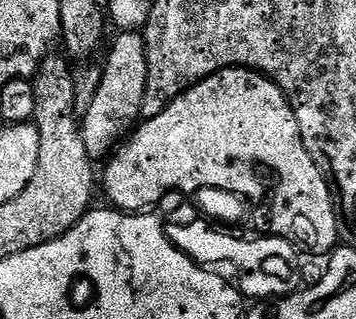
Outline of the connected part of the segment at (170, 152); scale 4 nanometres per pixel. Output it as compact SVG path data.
M224 70L222 72L215 72L207 77L206 80L200 80L192 88L187 89L183 95L175 99L175 103L169 105L165 110L161 110L161 114L157 114L151 120L143 120L141 126L136 127L133 134L128 135L125 142L120 143L114 155L106 161L106 164L108 163L107 169L101 172L101 192L102 195L104 192L111 199L109 204L112 209L138 210L139 204L151 205L151 200L155 200L155 196L162 194L168 186L175 188L175 184L183 184L183 188L192 188L195 183L202 182L203 168L207 168L207 160L227 160L229 158L240 160L254 166L264 164L269 171L275 172L276 178L279 179L279 185L275 188L275 215L273 215L273 219L271 220L274 229L286 233L286 237L296 241L300 248L313 250L313 254L325 254L327 251L336 247L340 217L337 215L337 208L333 203L333 189L328 184L327 179L321 174L321 170L313 162L313 158L309 158L309 150L303 148L301 130L295 127L295 115L287 104L287 95L279 88L274 87L271 81L264 78L260 72L250 70Z

